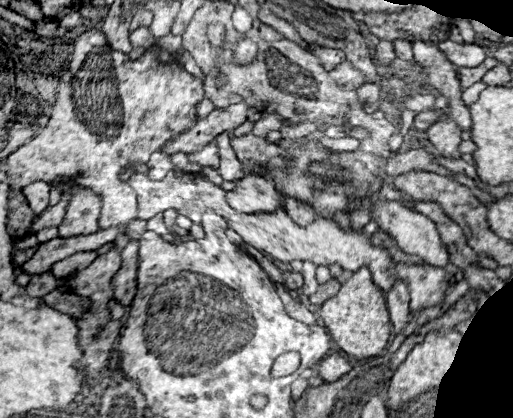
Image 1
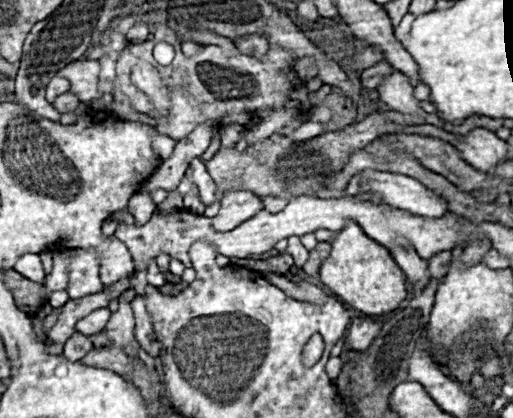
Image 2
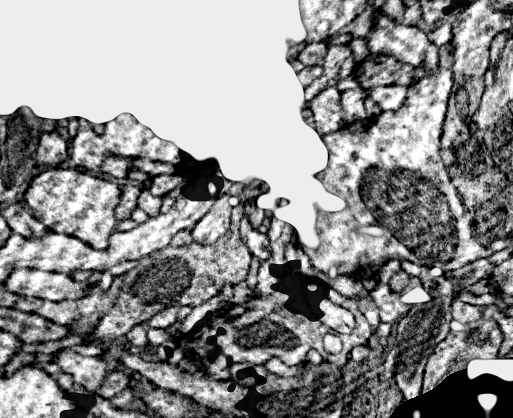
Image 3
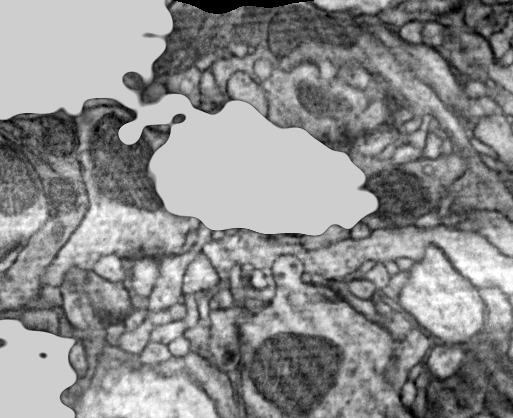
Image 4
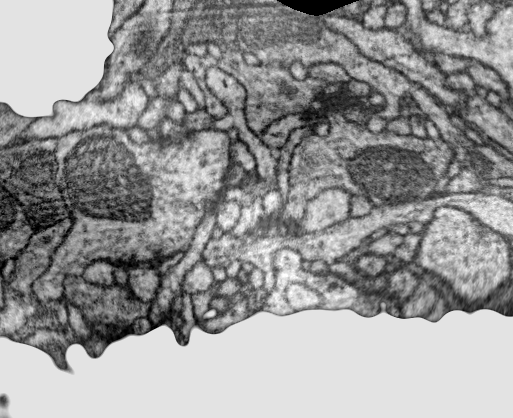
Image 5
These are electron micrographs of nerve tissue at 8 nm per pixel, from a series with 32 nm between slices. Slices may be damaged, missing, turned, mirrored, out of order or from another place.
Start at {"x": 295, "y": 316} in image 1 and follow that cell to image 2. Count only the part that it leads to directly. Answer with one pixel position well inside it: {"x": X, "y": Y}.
{"x": 302, "y": 292}

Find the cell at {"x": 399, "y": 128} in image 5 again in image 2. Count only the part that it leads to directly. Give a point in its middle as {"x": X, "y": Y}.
{"x": 307, "y": 131}

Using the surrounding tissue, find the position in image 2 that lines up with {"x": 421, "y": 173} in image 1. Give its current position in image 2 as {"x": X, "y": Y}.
{"x": 386, "y": 136}

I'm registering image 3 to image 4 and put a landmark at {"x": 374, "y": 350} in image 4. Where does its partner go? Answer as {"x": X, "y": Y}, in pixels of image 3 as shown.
{"x": 124, "y": 132}

